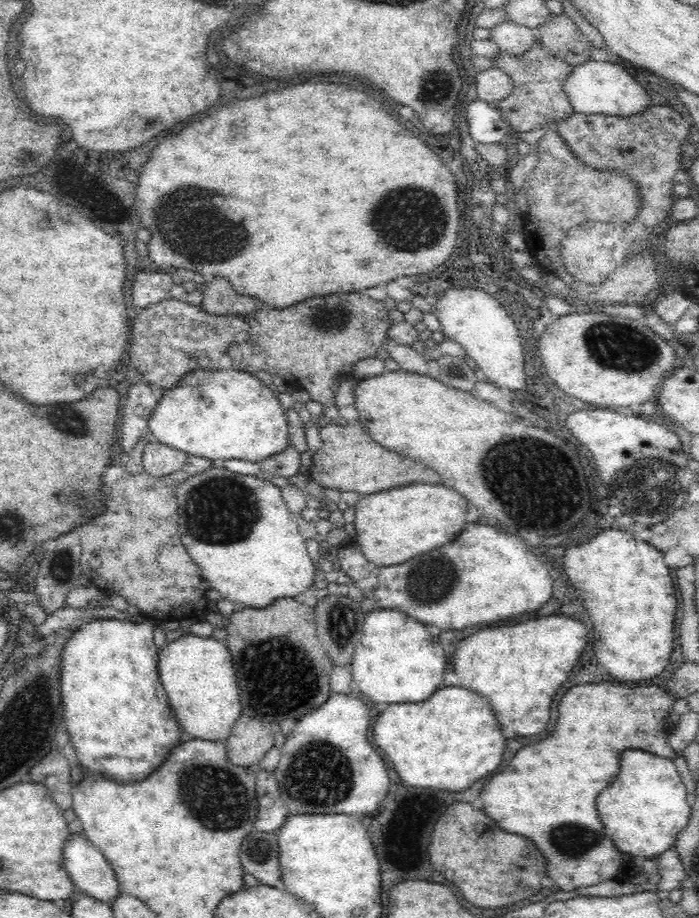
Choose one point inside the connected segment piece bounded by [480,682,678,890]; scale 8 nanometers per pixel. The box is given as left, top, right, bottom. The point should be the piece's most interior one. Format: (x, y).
(548, 794)

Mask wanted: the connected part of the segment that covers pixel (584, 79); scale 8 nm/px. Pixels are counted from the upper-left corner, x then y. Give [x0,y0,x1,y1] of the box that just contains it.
[563,59,656,116]

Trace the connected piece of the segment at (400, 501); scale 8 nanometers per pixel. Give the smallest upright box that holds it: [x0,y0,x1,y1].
[355,484,466,567]

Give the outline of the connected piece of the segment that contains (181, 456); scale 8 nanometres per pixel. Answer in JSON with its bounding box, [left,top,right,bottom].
[142,440,187,477]

